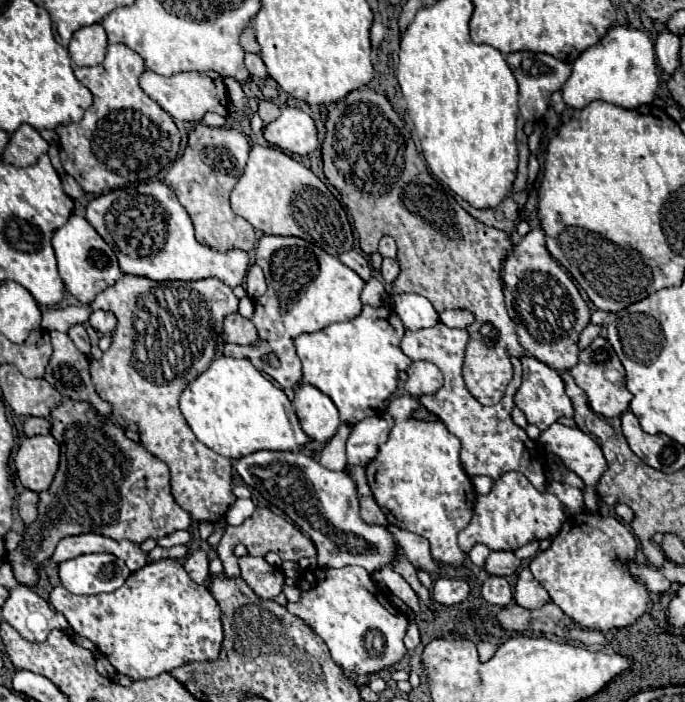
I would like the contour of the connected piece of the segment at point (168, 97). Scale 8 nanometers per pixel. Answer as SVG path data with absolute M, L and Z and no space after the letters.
M149 69L143 71L141 75L141 89L157 101L175 121L201 121L201 117L207 111L213 111L217 115L227 117L227 89L223 83L223 77L211 75L211 73L199 73L199 71L187 71L187 73L177 73L171 77L157 75Z

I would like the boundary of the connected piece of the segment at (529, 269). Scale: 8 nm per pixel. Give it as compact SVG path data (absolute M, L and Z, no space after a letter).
M531 229L517 245L513 245L513 251L503 265L503 285L505 305L525 353L559 373L569 371L577 363L577 339L589 323L591 309L579 295L579 289L567 271L549 255L543 229Z

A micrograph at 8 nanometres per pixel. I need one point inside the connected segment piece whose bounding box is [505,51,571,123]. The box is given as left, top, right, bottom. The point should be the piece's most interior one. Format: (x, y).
(539, 76)

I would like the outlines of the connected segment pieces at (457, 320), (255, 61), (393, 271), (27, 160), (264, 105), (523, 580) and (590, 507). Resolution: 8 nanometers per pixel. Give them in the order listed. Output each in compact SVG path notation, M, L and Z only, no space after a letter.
M451 309L451 311L441 313L441 321L447 327L469 327L475 321L475 315L465 309Z
M245 53L245 66L249 69L249 73L251 73L251 77L253 77L255 81L265 81L265 79L267 79L265 63L263 63L257 55Z
M383 259L383 265L381 265L381 275L383 275L383 279L387 281L387 283L393 283L395 279L397 279L397 275L399 275L399 265L397 265L397 261L395 259Z
M21 125L15 133L11 133L9 143L1 153L1 161L17 167L29 167L39 159L39 155L47 153L47 149L49 145L39 131L29 125Z
M261 99L259 101L259 117L263 119L263 123L267 125L267 123L271 123L271 121L275 121L277 117L279 117L279 107L273 103L273 101L267 101L267 99Z
M529 567L521 569L517 585L515 585L515 601L523 607L523 609L539 609L549 601L549 593L535 581L533 573Z
M553 423L547 431L543 431L541 437L539 437L539 443L545 449L553 451L555 455L559 455L561 461L565 463L565 467L571 469L571 471L575 471L585 481L585 485L587 485L587 489L585 489L585 511L599 513L599 507L597 507L597 501L595 501L597 499L595 487L597 487L599 477L607 469L607 461L605 461L605 457L601 453L601 447L587 433L583 433L581 429L577 429L577 427L565 427L565 425L559 425L559 423Z

